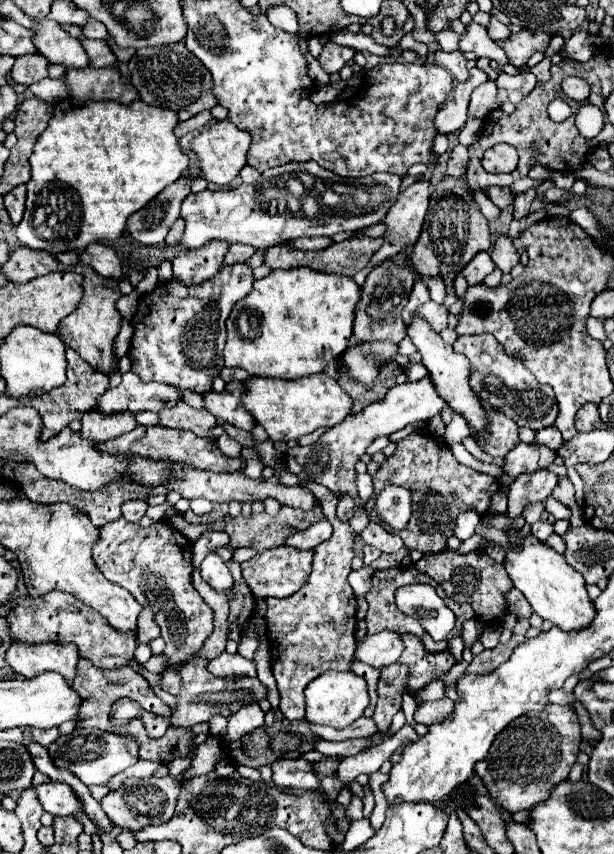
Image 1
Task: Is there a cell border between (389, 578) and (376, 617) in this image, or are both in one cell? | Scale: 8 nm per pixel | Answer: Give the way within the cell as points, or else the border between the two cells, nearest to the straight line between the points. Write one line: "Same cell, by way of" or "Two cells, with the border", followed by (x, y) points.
Same cell, by way of (380, 598)

